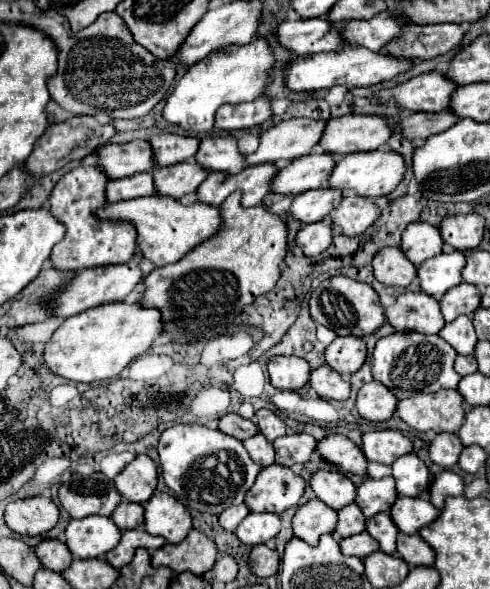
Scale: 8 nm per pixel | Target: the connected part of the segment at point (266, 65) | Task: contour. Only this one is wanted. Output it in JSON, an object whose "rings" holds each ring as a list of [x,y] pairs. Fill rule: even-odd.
{"rings":[[[258,38],[244,46],[228,46],[216,54],[194,64],[178,82],[174,92],[168,96],[162,116],[170,122],[180,126],[186,132],[206,134],[212,130],[214,114],[222,104],[240,104],[252,102],[258,98],[268,84],[268,74],[272,70],[274,56],[266,40]]]}

